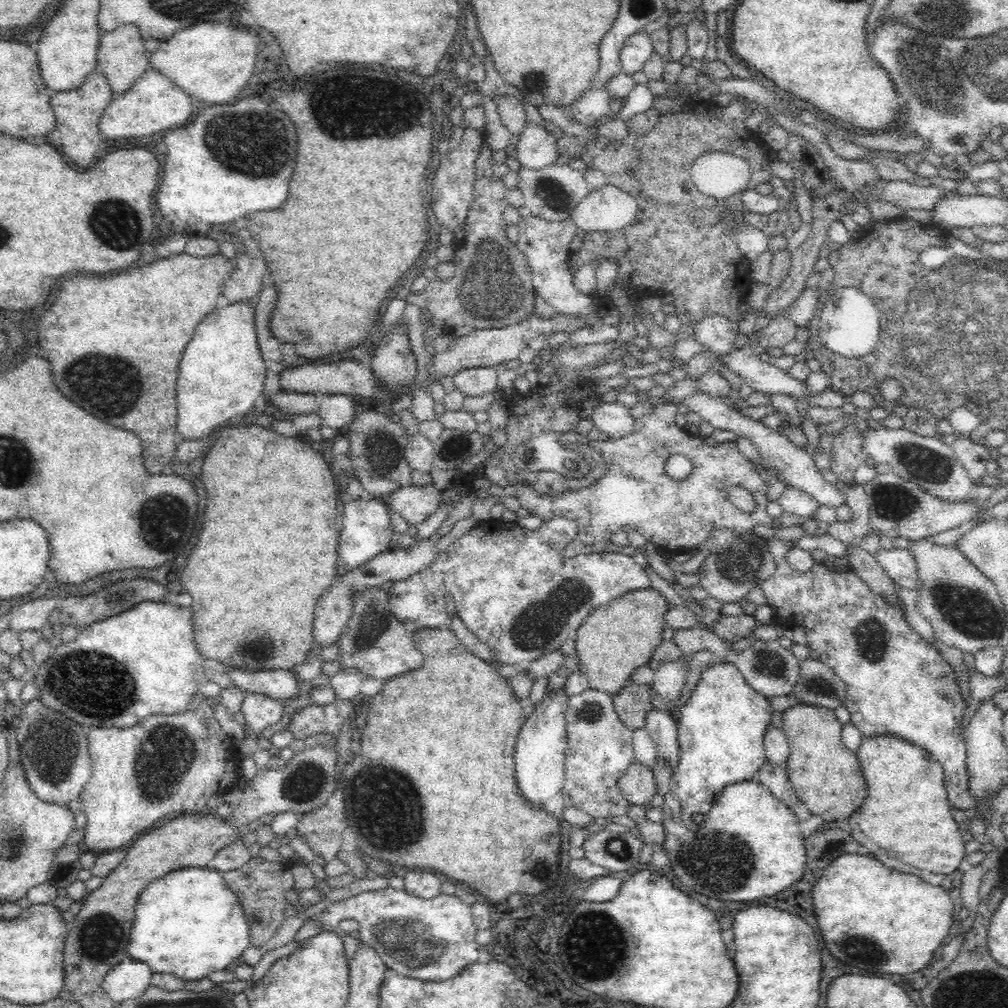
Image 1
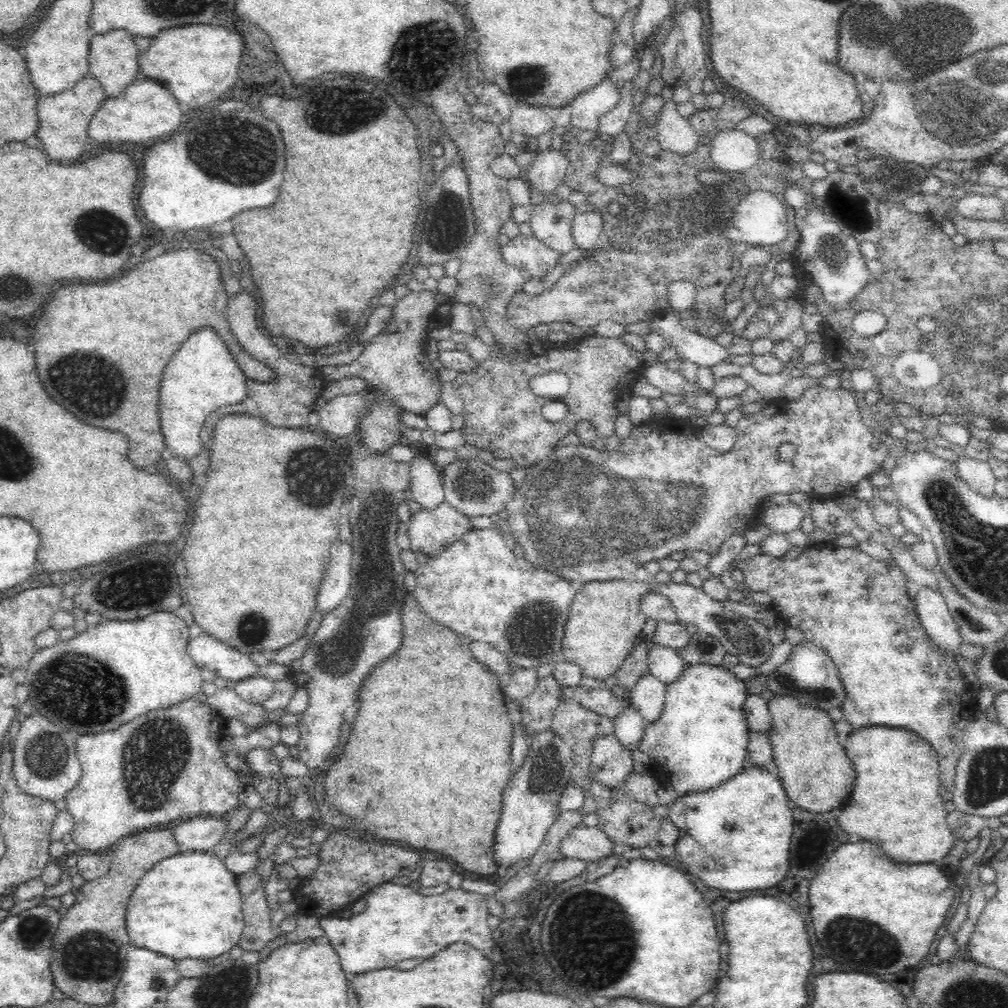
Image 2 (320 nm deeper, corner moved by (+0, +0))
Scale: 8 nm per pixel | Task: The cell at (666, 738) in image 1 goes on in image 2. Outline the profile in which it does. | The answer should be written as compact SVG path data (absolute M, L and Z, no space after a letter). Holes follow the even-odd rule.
M646 672L636 680L634 688L630 691L628 701L638 711L638 714L644 717L647 723L652 722L652 720L658 720L660 714L662 714L665 690L664 683Z

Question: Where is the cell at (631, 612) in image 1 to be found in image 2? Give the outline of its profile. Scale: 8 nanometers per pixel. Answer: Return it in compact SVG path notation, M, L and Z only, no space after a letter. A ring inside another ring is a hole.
M632 576L626 579L610 579L608 581L591 581L577 585L579 589L572 596L572 604L568 608L568 618L562 638L562 652L566 661L578 665L583 676L597 679L599 682L612 677L617 668L622 666L624 658L633 651L634 642L642 634L647 616L640 610L640 598L651 589L643 581Z

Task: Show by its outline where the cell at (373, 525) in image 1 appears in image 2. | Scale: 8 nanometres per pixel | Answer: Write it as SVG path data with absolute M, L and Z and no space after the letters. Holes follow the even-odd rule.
M338 538L330 548L330 562L319 584L315 598L315 609L323 616L328 616L347 598L351 589L352 547L349 541L342 542Z

